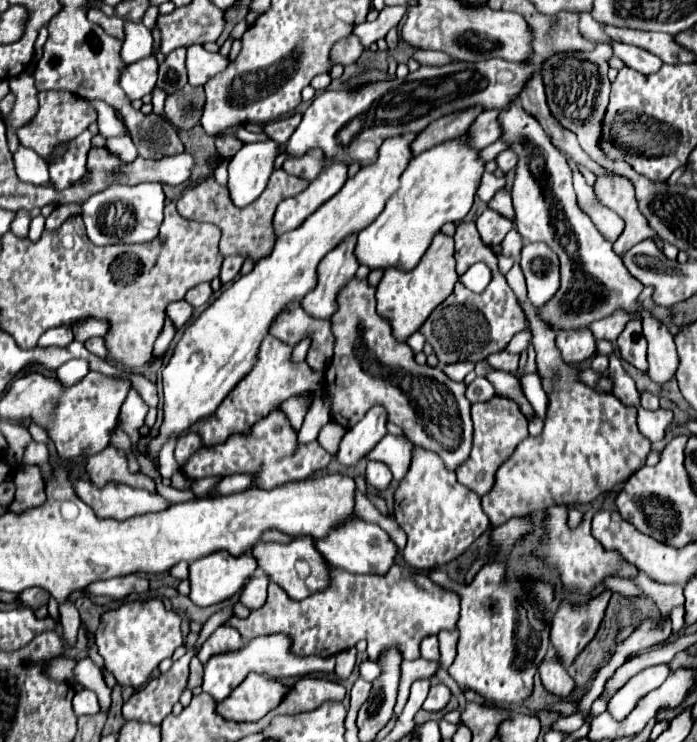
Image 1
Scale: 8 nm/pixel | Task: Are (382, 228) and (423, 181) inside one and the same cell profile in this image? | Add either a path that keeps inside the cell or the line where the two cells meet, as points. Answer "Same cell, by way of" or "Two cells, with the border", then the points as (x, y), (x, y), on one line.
Same cell, by way of (399, 225), (420, 213)

